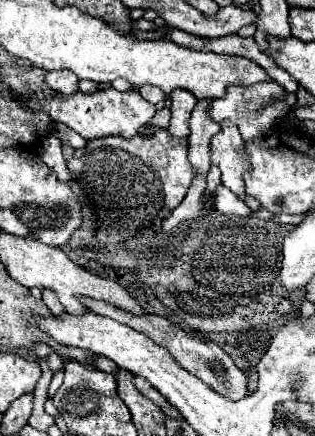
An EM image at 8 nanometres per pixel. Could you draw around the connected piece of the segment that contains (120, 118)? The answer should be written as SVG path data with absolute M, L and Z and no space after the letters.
M115 88L97 90L95 94L73 94L73 96L55 96L55 98L39 98L41 104L29 102L33 110L45 110L51 114L53 122L63 122L71 130L79 132L85 140L97 140L107 136L121 136L121 138L133 138L137 130L147 124L155 114L155 104L149 104L143 100L137 90L131 92L117 92Z

